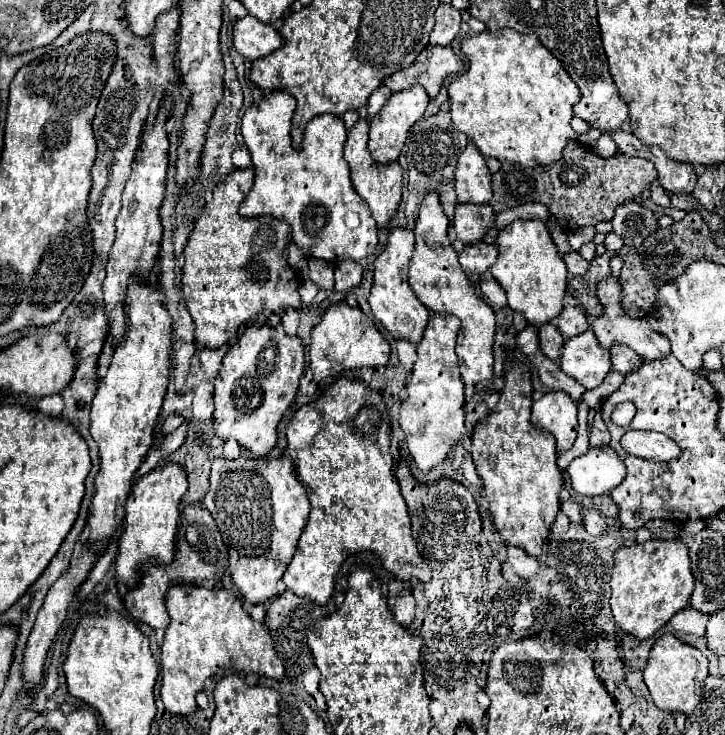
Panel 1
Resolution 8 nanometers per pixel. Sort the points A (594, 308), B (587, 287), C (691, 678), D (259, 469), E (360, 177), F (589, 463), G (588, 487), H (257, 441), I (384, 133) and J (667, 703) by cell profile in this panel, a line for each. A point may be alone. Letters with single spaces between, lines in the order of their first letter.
A B
C J
D
E
F G
H
I

